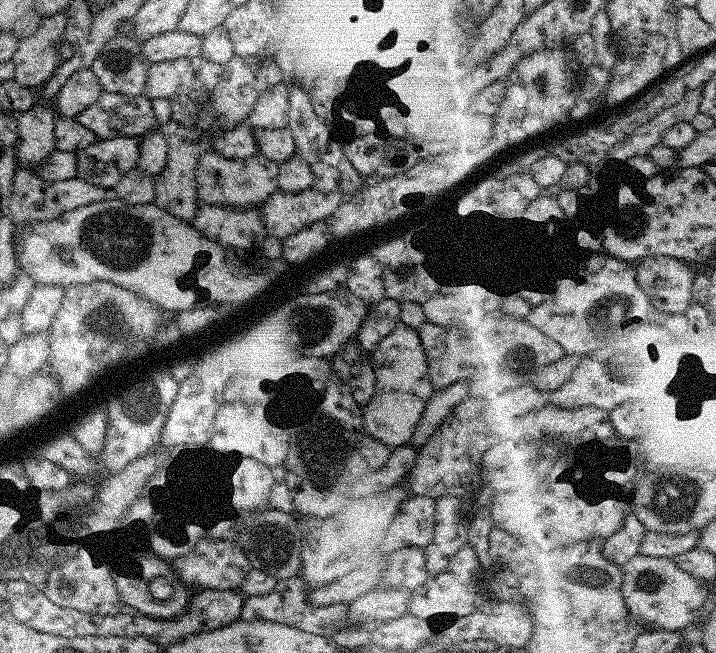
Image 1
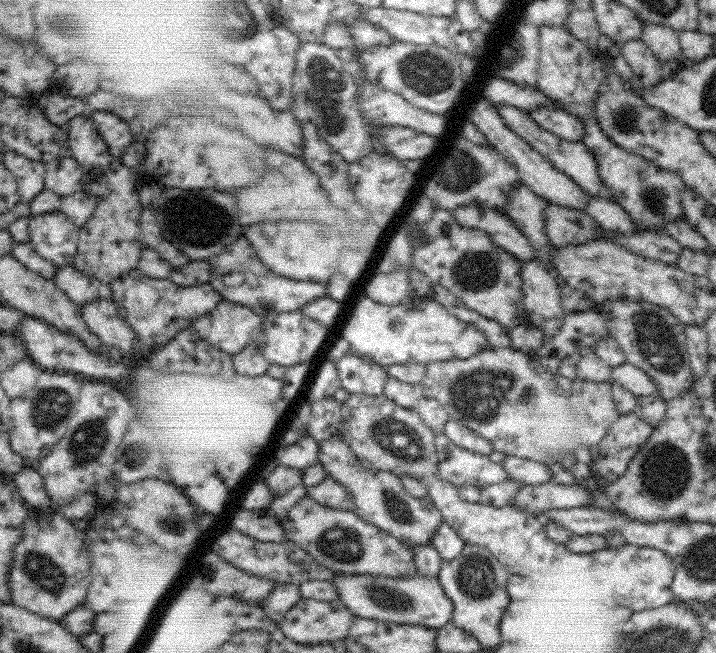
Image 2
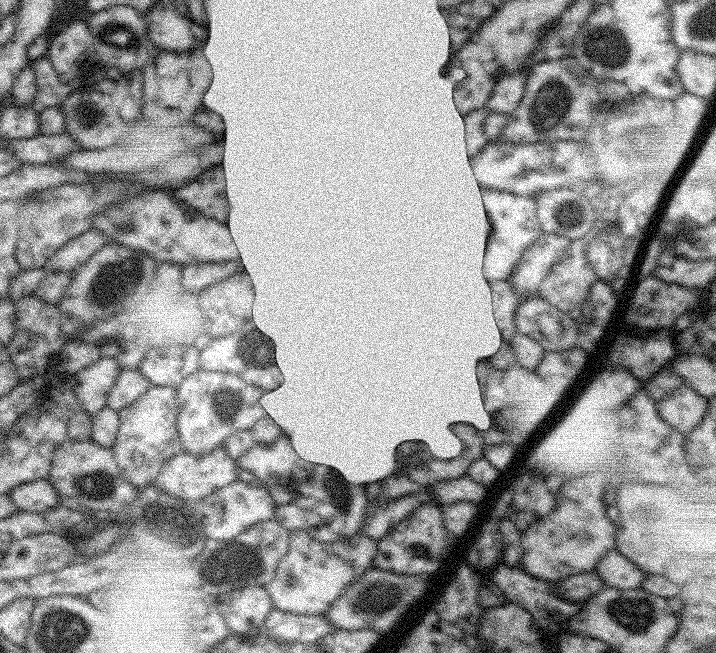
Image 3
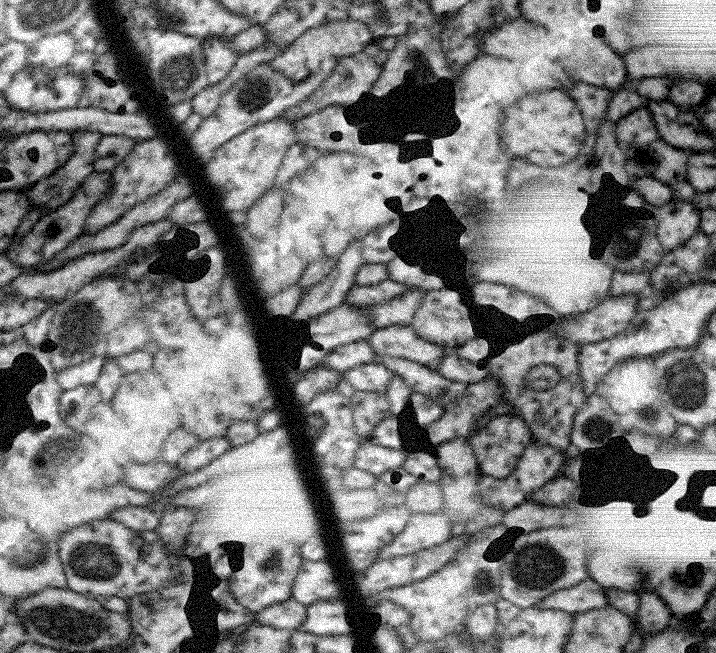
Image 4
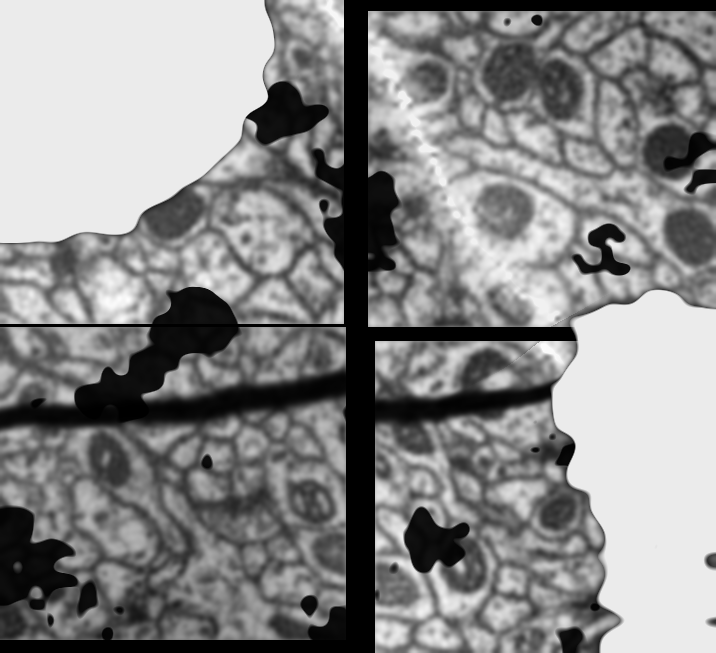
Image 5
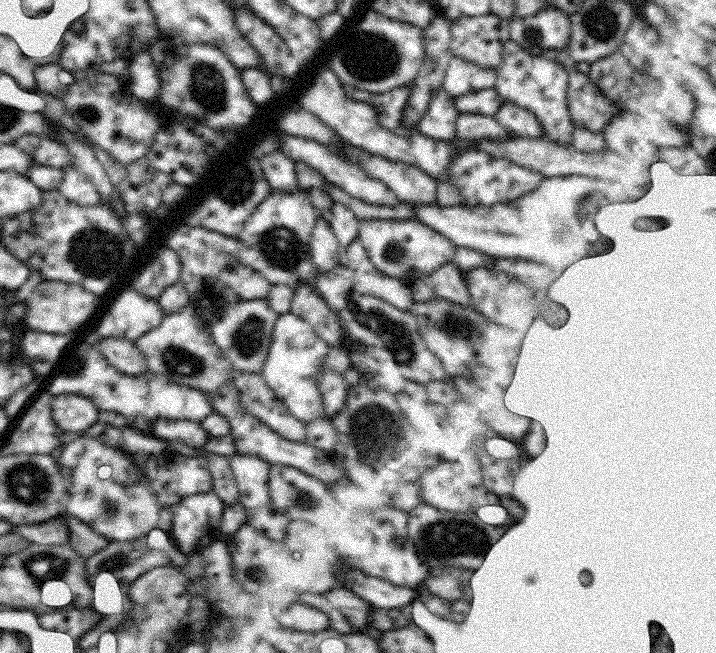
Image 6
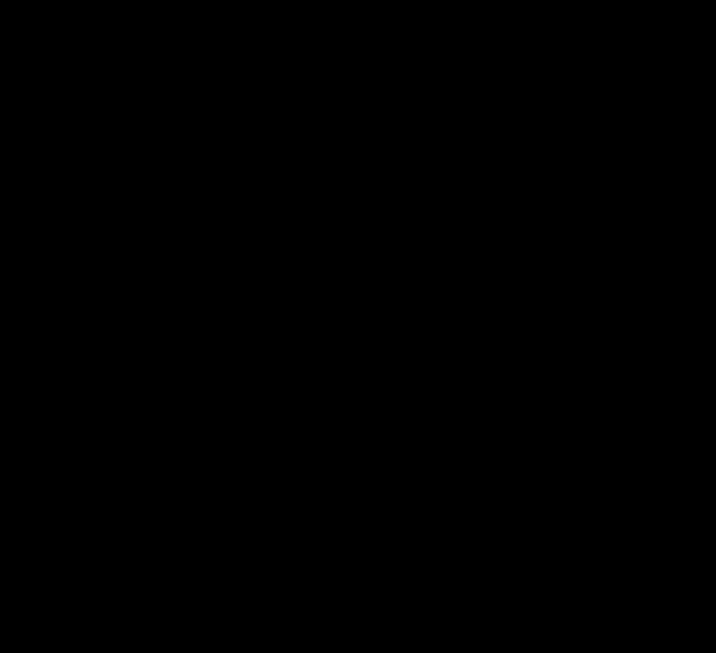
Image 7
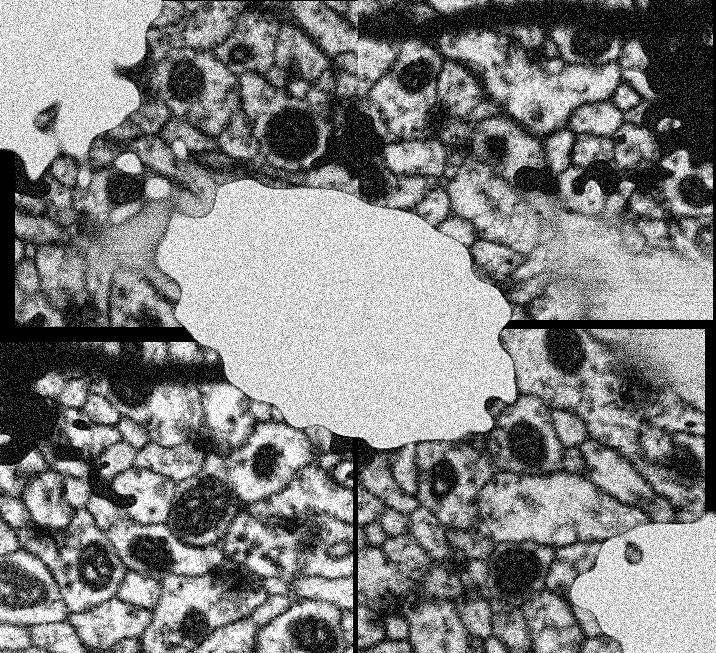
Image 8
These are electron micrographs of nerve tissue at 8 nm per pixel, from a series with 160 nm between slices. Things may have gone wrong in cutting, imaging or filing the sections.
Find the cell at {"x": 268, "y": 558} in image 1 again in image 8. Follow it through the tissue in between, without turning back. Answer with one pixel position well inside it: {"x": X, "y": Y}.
{"x": 155, "y": 551}

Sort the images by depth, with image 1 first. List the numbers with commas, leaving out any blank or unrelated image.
1, 6, 3, 8, 5, 2, 4

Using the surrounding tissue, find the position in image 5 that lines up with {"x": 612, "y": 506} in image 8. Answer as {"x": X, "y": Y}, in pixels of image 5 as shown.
{"x": 259, "y": 150}

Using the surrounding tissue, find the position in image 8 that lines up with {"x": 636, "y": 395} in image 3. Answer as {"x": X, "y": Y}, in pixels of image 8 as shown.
{"x": 409, "y": 48}

